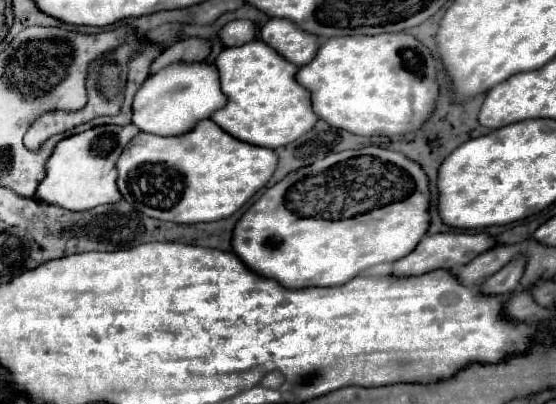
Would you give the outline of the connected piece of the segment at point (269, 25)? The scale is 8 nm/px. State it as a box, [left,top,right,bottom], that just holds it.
[260,18,320,66]

